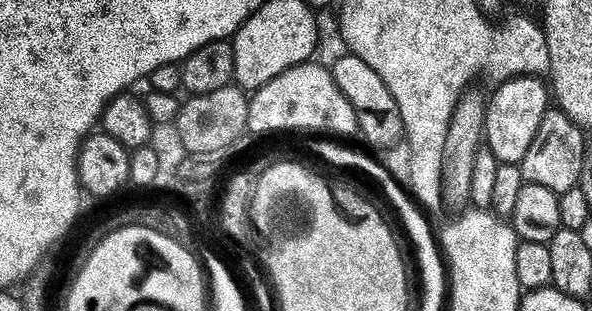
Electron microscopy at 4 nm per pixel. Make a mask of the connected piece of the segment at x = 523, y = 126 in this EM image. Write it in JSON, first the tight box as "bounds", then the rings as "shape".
{"bounds":[484,77,551,165],"shape":[[[514,77],[498,89],[501,90],[494,97],[488,98],[489,110],[485,120],[484,144],[500,164],[520,165],[539,135],[544,116],[551,109],[551,89],[540,77]]]}

